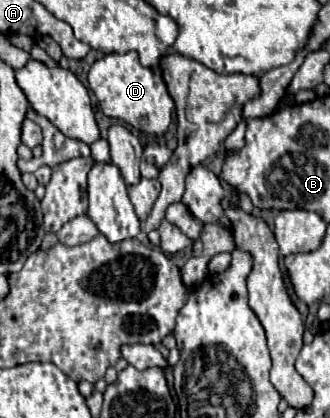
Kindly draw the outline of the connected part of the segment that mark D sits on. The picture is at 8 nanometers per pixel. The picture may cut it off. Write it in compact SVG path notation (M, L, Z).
M136 52L126 54L106 54L98 58L88 72L88 84L94 96L98 98L100 110L110 116L118 118L136 130L142 130L146 134L164 134L164 130L170 124L174 102L168 94L168 88L162 80L160 72L152 72L150 68L144 68L138 60Z

